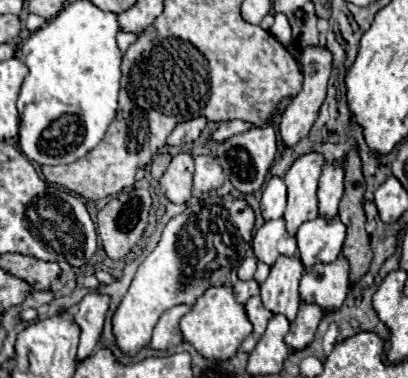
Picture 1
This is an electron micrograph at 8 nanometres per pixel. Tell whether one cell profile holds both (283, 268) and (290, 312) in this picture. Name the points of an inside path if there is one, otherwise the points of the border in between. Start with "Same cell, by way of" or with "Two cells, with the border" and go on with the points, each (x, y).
Same cell, by way of (292, 278), (291, 305)

